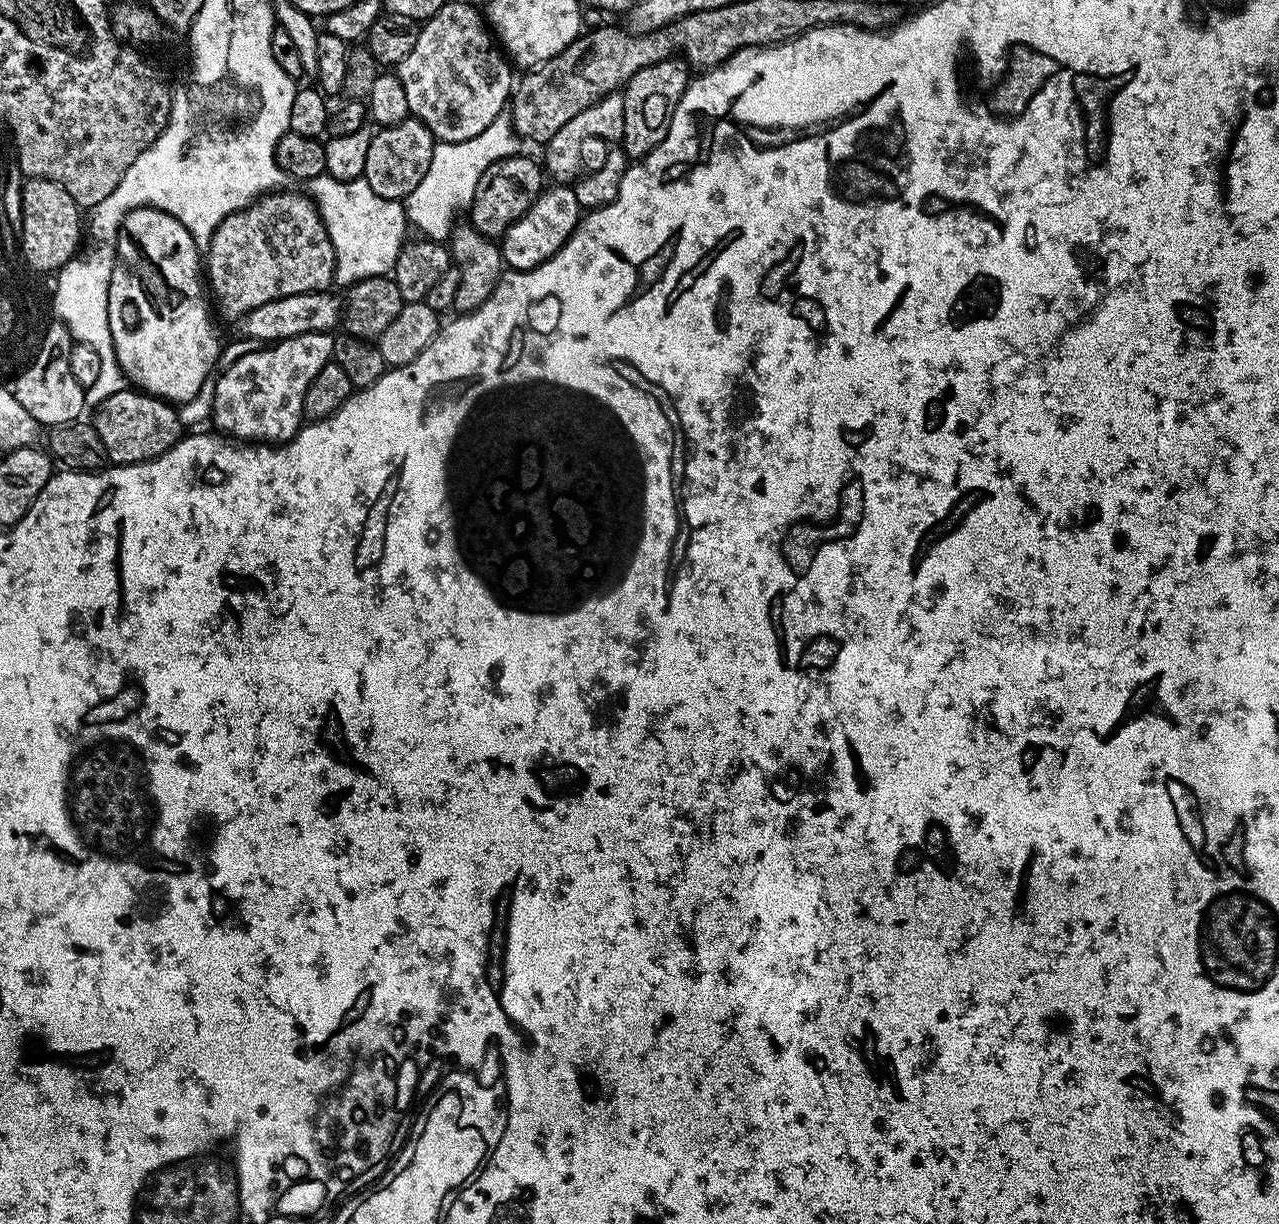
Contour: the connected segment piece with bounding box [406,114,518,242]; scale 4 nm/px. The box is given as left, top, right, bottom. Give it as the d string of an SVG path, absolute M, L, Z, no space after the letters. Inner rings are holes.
M504 114L494 118L494 122L490 122L490 126L486 126L486 130L482 130L482 134L478 134L466 142L458 142L457 144L437 143L432 150L430 170L426 170L426 178L422 178L422 182L418 182L418 186L414 186L414 190L408 195L406 201L407 223L411 227L413 224L420 231L421 237L437 242L447 241L451 237L453 227L458 220L456 212L462 211L463 208L465 211L471 205L474 198L474 186L478 186L478 178L482 178L486 166L490 166L507 156L517 155L516 144L518 145L518 137L515 130L512 129L512 121Z

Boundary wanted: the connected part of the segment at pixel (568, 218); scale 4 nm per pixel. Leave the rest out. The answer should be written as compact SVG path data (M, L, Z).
M556 182L551 186L545 187L526 214L518 217L504 231L499 241L500 255L509 269L527 270L545 264L571 238L573 230L580 224L582 209L575 187L564 182Z

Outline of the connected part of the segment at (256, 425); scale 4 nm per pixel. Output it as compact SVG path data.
M306 332L257 348L260 348L257 352L238 357L215 377L216 389L212 392L215 431L240 442L291 440L305 419L304 399L310 382L314 382L314 374L332 360L333 333Z

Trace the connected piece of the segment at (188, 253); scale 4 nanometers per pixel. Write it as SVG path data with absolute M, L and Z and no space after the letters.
M157 208L130 210L120 223L120 233L116 239L116 262L112 265L108 291L108 317L111 355L116 355L121 370L136 383L133 385L137 389L147 392L149 396L158 396L180 405L194 399L203 390L208 375L210 380L217 371L220 340L216 337L216 328L208 313L204 288L206 292L206 284L202 279L202 252L197 248L194 238L190 238L190 230L186 230L178 218Z

